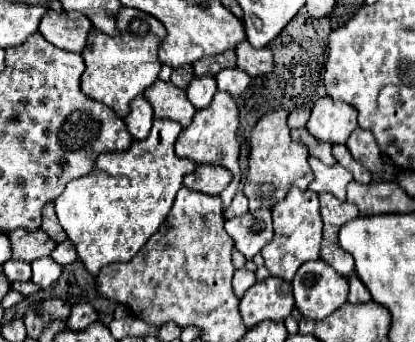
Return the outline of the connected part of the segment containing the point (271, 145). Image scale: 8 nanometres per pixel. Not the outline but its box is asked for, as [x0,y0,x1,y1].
[244,110,312,212]

